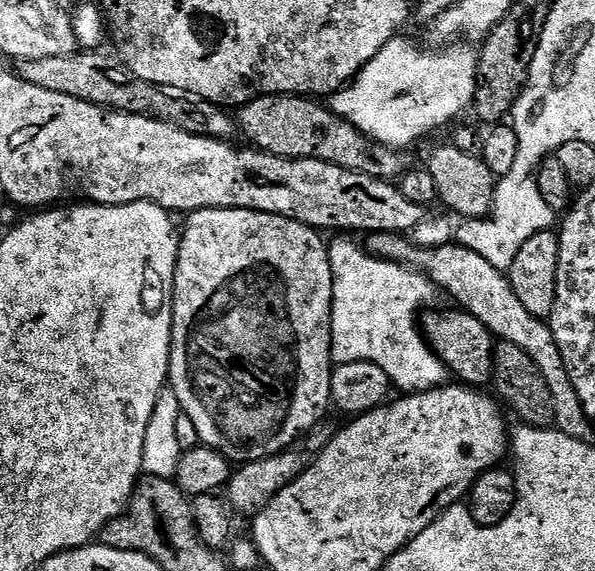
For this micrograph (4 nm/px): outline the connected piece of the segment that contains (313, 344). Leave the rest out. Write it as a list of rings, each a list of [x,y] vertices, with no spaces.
[[[202,208],[200,212],[190,213],[186,217],[187,225],[182,225],[181,235],[179,238],[179,257],[175,263],[175,286],[170,293],[171,302],[171,371],[169,373],[169,388],[174,392],[181,412],[189,416],[190,421],[197,428],[199,435],[199,443],[202,447],[212,448],[222,454],[226,460],[234,462],[236,465],[242,466],[248,461],[269,458],[290,449],[295,439],[298,441],[307,435],[311,428],[317,426],[320,421],[327,416],[327,408],[332,407],[331,402],[331,373],[333,371],[333,361],[331,359],[331,303],[333,302],[333,270],[331,269],[331,259],[327,253],[329,244],[325,239],[322,240],[320,233],[316,229],[305,226],[296,220],[290,220],[284,216],[277,214],[269,214],[268,212],[254,212],[253,210],[245,210],[244,208]]]

